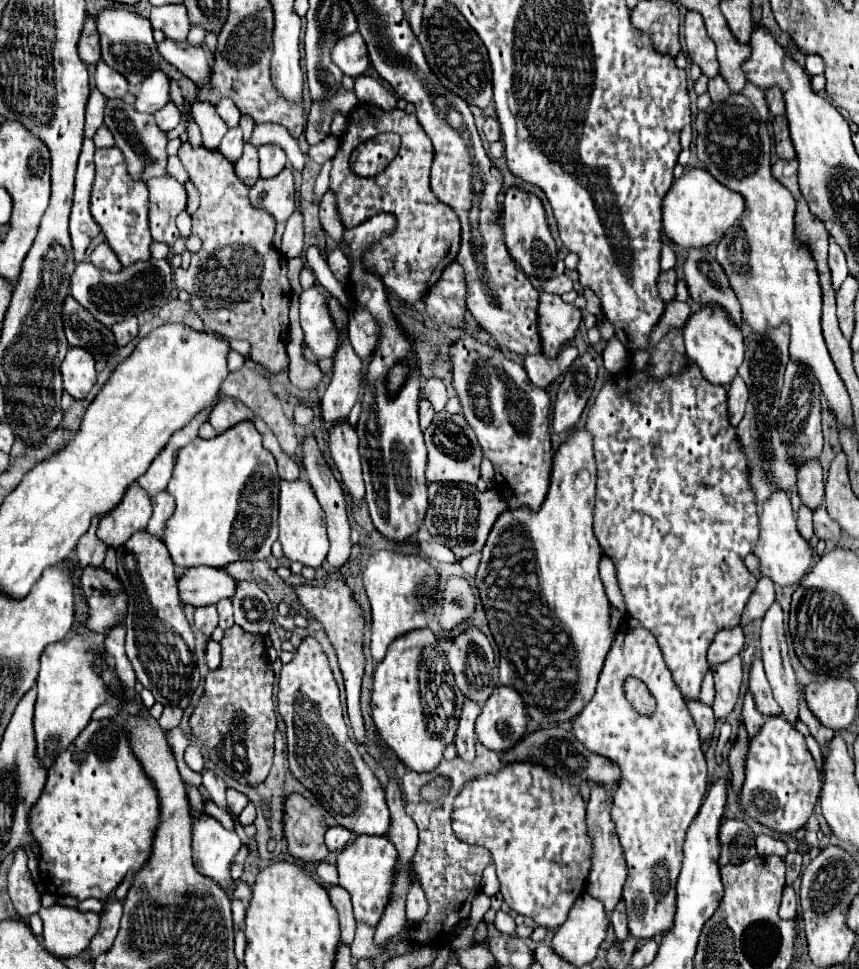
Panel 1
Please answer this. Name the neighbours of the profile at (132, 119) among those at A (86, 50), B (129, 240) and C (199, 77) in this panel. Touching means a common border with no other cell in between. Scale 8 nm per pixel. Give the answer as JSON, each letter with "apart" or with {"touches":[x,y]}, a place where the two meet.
{"A":"apart","B":{"touches":[126,167]},"C":"apart"}

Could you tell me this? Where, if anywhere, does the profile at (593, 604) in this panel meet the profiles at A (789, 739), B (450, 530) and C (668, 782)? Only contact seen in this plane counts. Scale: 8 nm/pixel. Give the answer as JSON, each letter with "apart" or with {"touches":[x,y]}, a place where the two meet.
{"A":"apart","B":{"touches":[491,528]},"C":{"touches":[596,683]}}

